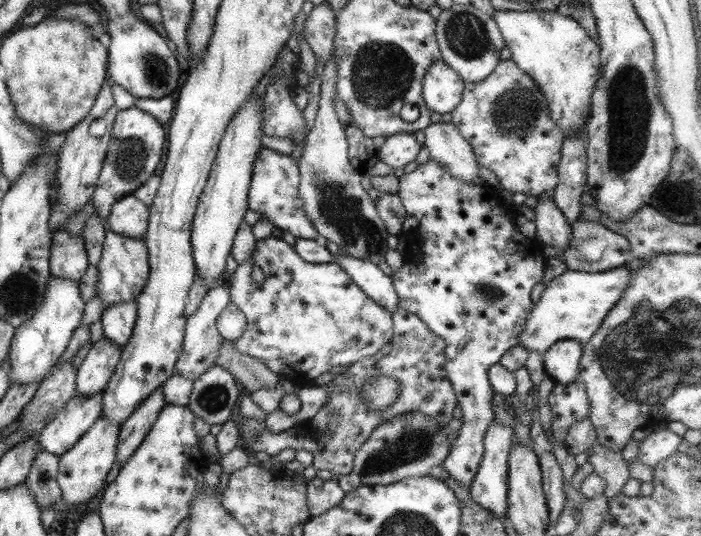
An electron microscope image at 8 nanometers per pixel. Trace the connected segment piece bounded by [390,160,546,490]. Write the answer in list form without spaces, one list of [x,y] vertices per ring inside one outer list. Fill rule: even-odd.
[[[427,160],[422,164],[418,164],[415,170],[409,173],[403,173],[398,177],[398,191],[396,194],[399,197],[400,203],[403,205],[404,211],[409,216],[413,216],[417,220],[417,226],[410,234],[410,249],[403,254],[403,262],[397,272],[393,272],[390,277],[393,283],[393,288],[397,297],[398,308],[403,309],[405,312],[412,314],[419,318],[423,324],[439,338],[443,339],[445,343],[445,374],[447,380],[451,384],[453,393],[456,397],[457,405],[460,406],[461,413],[463,414],[463,424],[458,430],[459,435],[450,443],[450,449],[445,460],[441,466],[445,472],[457,482],[459,487],[469,490],[471,481],[474,479],[475,473],[478,470],[479,461],[483,454],[482,439],[485,435],[485,430],[489,426],[489,422],[493,420],[494,415],[491,413],[490,406],[492,405],[492,398],[494,396],[491,385],[487,381],[487,370],[499,363],[501,356],[510,350],[512,346],[519,344],[518,336],[524,327],[524,322],[527,320],[533,305],[534,295],[536,289],[541,282],[543,271],[546,268],[546,257],[542,253],[542,245],[535,240],[530,239],[519,233],[515,229],[516,212],[511,206],[503,203],[503,199],[499,194],[486,185],[476,185],[473,183],[464,183],[461,179],[456,179],[450,175],[450,172],[435,160]]]

